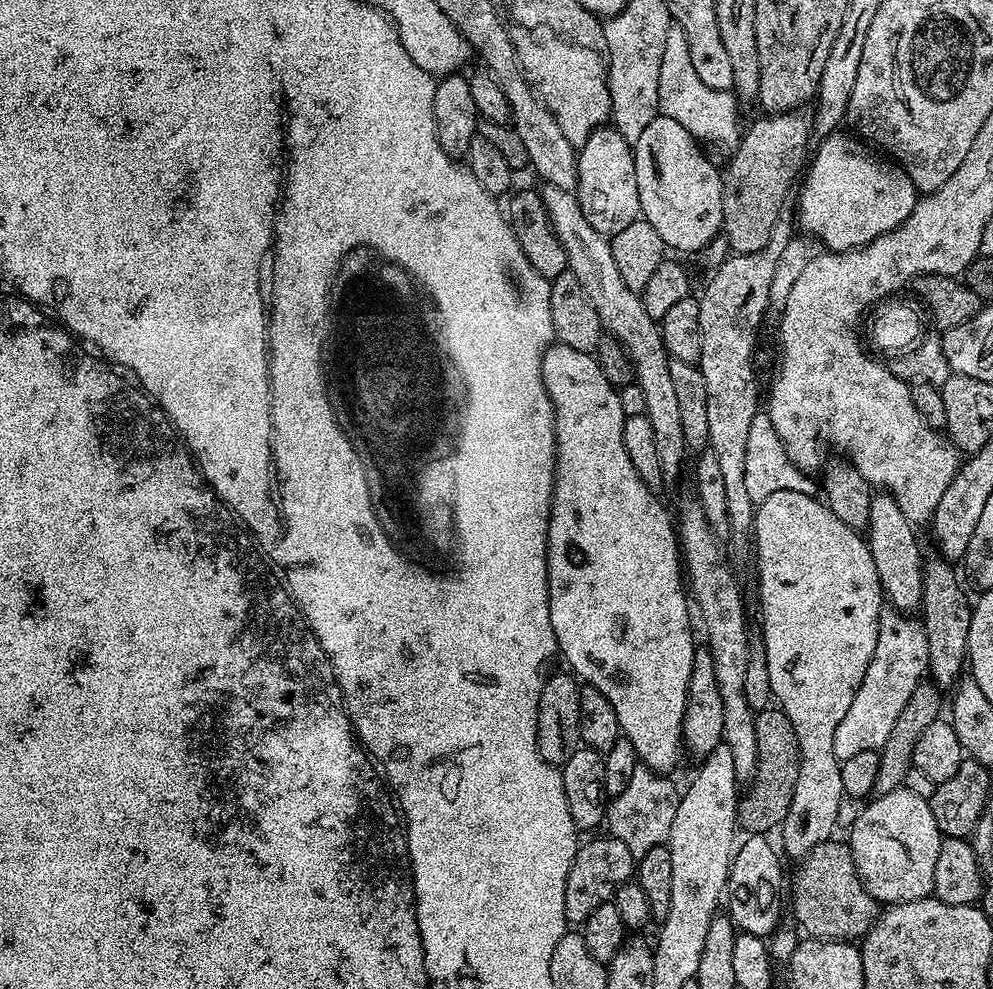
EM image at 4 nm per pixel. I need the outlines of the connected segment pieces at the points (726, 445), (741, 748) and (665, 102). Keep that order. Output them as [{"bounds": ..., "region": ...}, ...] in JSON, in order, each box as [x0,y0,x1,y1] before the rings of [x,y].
[{"bounds":[698,202,798,556],"region":[[[786,202],[778,214],[778,222],[774,222],[774,230],[770,234],[770,242],[762,246],[762,250],[741,252],[733,255],[732,268],[720,264],[712,272],[704,293],[698,296],[698,330],[702,338],[702,354],[698,365],[702,378],[706,378],[706,422],[710,426],[707,447],[712,449],[726,485],[726,514],[729,515],[729,534],[727,539],[732,542],[732,552],[736,556],[749,555],[750,541],[754,536],[757,505],[746,491],[746,438],[750,438],[750,422],[758,414],[762,400],[759,400],[760,388],[756,385],[756,372],[752,369],[752,355],[756,352],[756,334],[760,323],[764,320],[764,311],[769,311],[770,282],[774,278],[774,270],[778,266],[778,258],[786,246],[798,232],[798,208],[795,203]]]},{"bounds":[678,506,758,782],"region":[[[699,506],[684,508],[678,512],[678,543],[686,563],[687,585],[694,608],[700,611],[704,632],[708,635],[706,646],[714,658],[714,678],[718,678],[718,694],[722,694],[722,742],[730,746],[734,758],[734,774],[737,781],[751,782],[756,777],[758,758],[758,734],[756,713],[746,702],[746,666],[750,662],[750,631],[744,614],[744,596],[736,576],[724,565],[721,541],[712,533],[709,522]]]},{"bounds":[658,23,742,154],"region":[[[669,23],[666,30],[666,47],[662,49],[662,70],[658,73],[658,102],[660,103],[660,115],[674,118],[674,122],[686,126],[690,134],[701,142],[707,144],[717,144],[725,154],[735,152],[740,144],[742,135],[742,124],[740,128],[740,108],[737,97],[732,92],[723,92],[722,90],[710,90],[702,78],[698,78],[698,73],[690,62],[690,46],[686,46],[686,34],[682,26],[676,23]]]}]

